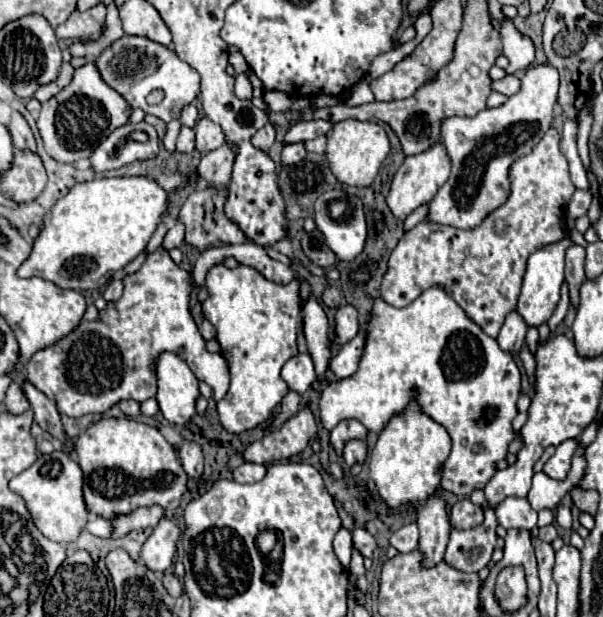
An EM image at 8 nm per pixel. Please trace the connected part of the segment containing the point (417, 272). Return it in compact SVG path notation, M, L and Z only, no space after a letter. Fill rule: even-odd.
M551 126L543 140L533 148L531 154L519 158L511 166L511 194L507 204L499 206L483 224L475 230L457 230L449 226L439 226L439 224L427 224L421 222L413 230L405 232L405 236L399 240L395 250L389 256L387 262L387 272L381 282L381 298L397 308L409 306L423 290L431 286L441 286L443 290L449 292L449 296L463 308L463 312L483 328L483 332L491 338L497 338L505 316L515 310L519 292L521 292L521 282L523 274L527 268L527 258L549 244L557 244L565 238L565 208L567 200L575 192L573 182L569 180L569 164L565 156L559 150L561 136L559 132Z

